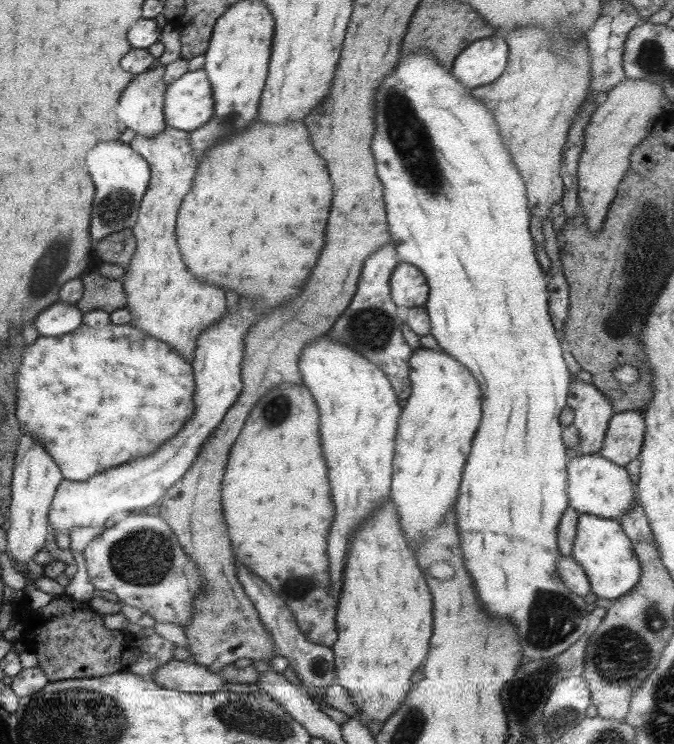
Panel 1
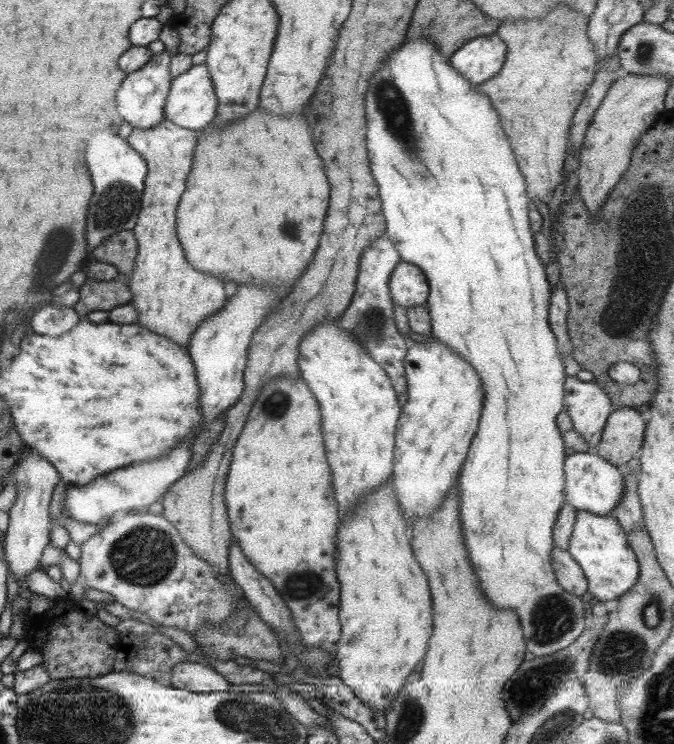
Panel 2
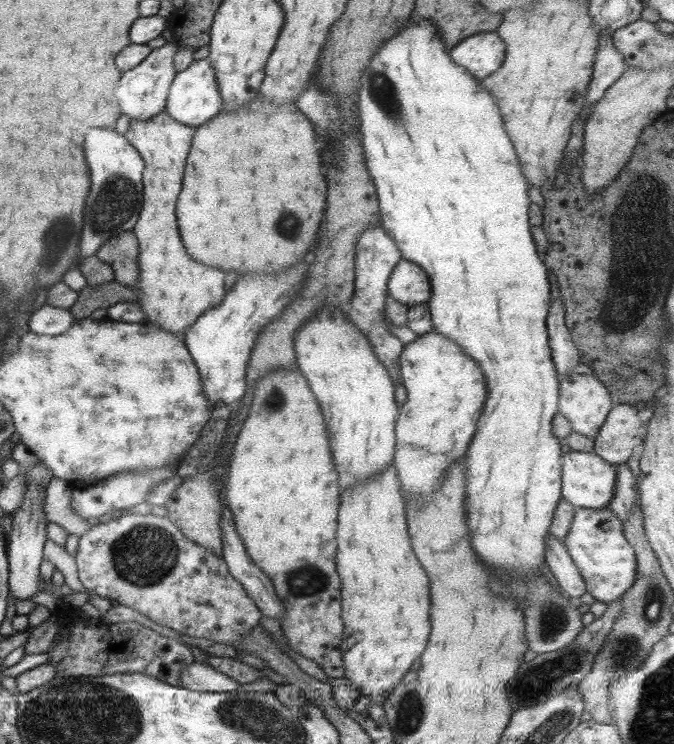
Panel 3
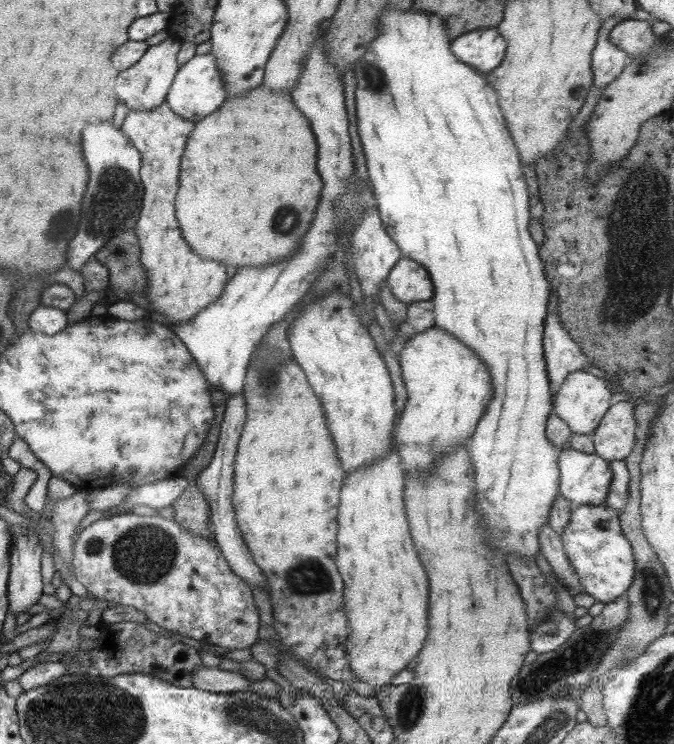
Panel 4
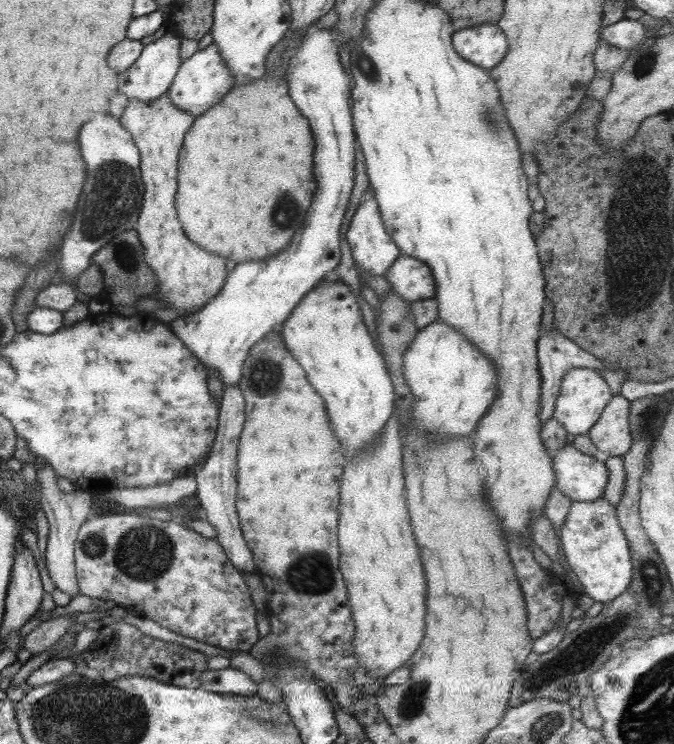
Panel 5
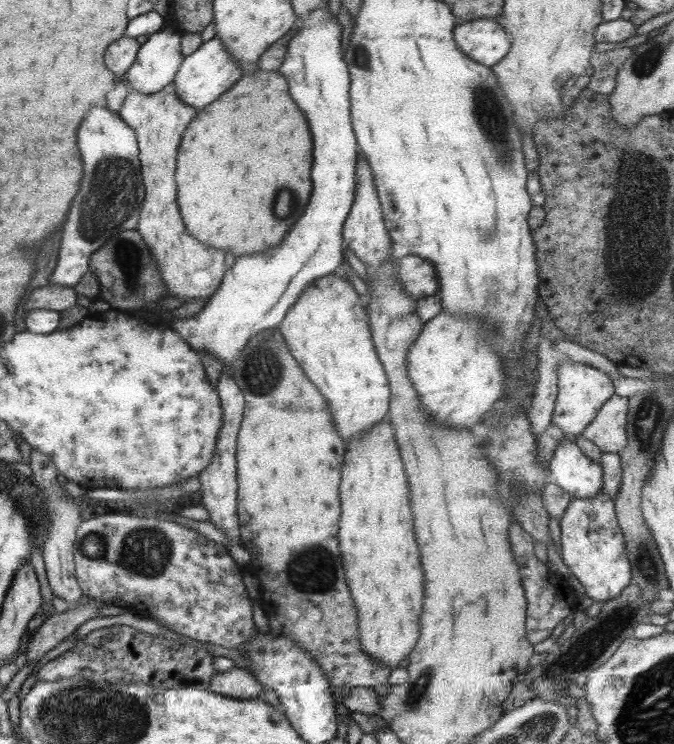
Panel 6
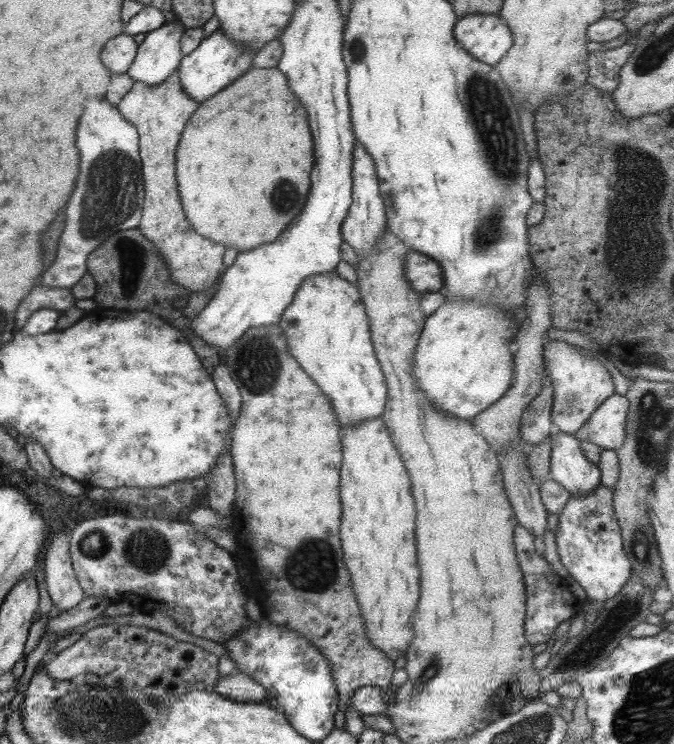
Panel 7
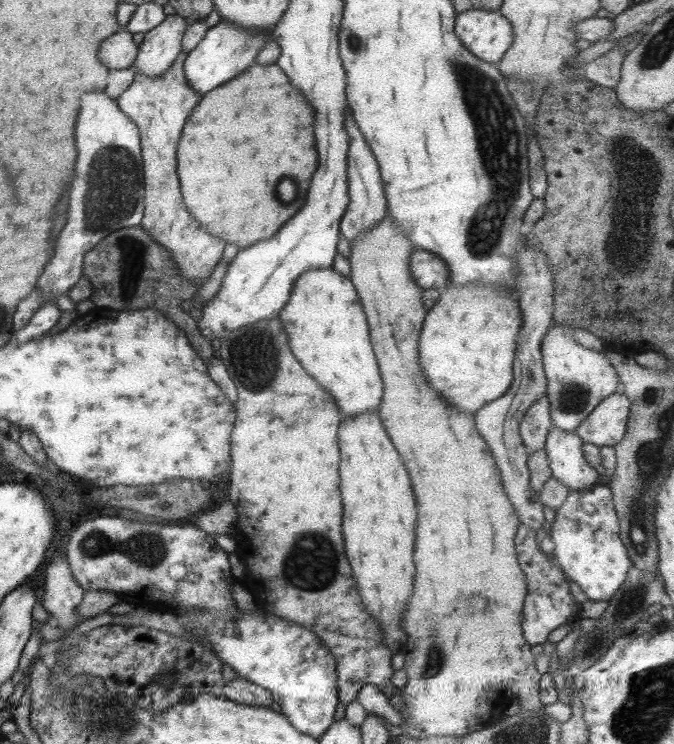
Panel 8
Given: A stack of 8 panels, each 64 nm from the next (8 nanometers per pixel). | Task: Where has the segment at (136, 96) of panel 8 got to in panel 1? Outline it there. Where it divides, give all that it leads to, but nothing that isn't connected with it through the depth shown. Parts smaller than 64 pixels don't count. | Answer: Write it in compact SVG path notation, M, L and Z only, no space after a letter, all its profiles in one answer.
M167 125L150 137L135 133L128 145L147 162L150 170L147 190L141 197L135 224L130 228L135 238L135 253L118 281L124 290L125 308L131 316L129 324L168 344L192 364L196 336L227 310L223 290L191 278L177 250L177 209L190 189L197 160L189 144L189 133Z

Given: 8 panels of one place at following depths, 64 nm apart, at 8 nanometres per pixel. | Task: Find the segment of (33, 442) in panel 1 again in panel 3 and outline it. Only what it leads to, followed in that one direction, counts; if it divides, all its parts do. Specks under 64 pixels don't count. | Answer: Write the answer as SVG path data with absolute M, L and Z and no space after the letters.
M43 464L27 467L19 472L26 476L27 488L20 508L11 514L12 529L5 535L8 562L8 591L14 600L30 600L39 591L39 563L42 561L42 546L46 539L44 526L49 524L43 514L43 498L46 484L52 474Z

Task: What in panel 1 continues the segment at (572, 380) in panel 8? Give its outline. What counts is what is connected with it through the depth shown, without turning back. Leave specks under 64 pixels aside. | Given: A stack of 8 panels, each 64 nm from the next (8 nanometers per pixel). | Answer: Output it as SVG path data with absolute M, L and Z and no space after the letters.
M573 380L567 388L566 405L573 411L572 425L579 435L579 444L576 446L579 455L597 453L607 422L614 413L610 402L591 384Z

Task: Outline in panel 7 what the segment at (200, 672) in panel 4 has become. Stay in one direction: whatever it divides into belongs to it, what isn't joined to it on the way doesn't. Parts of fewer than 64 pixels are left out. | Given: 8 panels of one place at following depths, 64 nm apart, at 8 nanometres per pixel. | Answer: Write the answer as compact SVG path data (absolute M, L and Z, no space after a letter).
M234 670L230 675L219 677L214 691L235 702L266 703L268 693L246 674Z

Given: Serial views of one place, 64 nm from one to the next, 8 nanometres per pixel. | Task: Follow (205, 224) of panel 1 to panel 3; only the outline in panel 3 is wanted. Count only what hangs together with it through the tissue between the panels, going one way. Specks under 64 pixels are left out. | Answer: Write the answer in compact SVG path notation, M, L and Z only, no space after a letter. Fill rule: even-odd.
M259 94L247 101L243 110L219 110L206 123L196 127L185 157L181 190L174 208L179 239L191 260L237 274L285 272L289 266L305 261L308 254L305 250L318 237L326 207L327 183L321 167L320 148L322 142L317 140L310 120L291 102L273 106ZM283 218L293 218L305 228L291 228L289 234L279 234L277 226Z

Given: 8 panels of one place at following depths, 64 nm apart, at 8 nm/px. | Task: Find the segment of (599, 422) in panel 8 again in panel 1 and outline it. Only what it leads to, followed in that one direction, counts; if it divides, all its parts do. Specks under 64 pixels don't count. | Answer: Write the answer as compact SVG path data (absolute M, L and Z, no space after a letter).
M614 412L607 422L598 454L617 466L624 467L637 458L642 447L644 420L640 412Z

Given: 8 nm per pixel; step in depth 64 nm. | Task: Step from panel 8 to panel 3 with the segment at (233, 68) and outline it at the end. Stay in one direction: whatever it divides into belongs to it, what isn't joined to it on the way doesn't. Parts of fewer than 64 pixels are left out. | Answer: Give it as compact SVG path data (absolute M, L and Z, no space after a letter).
M207 57L198 60L193 59L185 70L175 73L164 107L174 121L185 126L198 127L206 123L221 108L222 98L216 85L214 70Z

